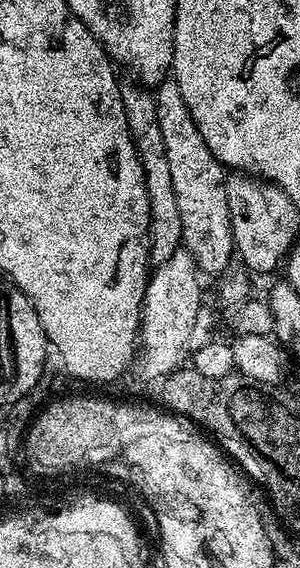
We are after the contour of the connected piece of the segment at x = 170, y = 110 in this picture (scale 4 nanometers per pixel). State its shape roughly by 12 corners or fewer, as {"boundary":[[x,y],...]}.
{"boundary":[[175,79],[155,86],[158,128],[197,270],[234,261],[226,170]]}

